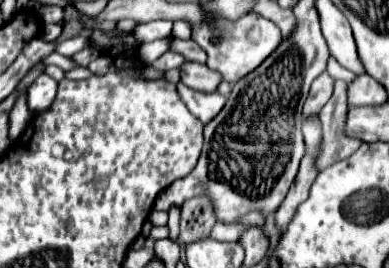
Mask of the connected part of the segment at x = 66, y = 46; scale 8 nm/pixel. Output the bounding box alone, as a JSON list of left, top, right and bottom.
[57,37,89,57]

